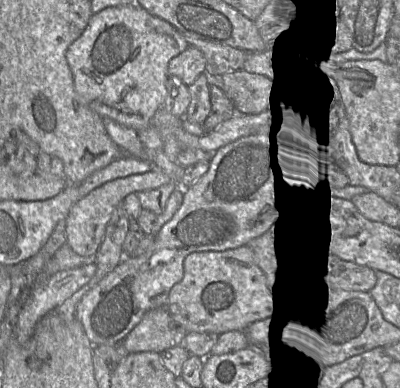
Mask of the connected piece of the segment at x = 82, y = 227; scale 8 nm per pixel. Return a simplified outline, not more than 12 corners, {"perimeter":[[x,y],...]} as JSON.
{"perimeter":[[155,168],[95,188],[71,207],[66,243],[94,256],[128,194],[170,178]]}

